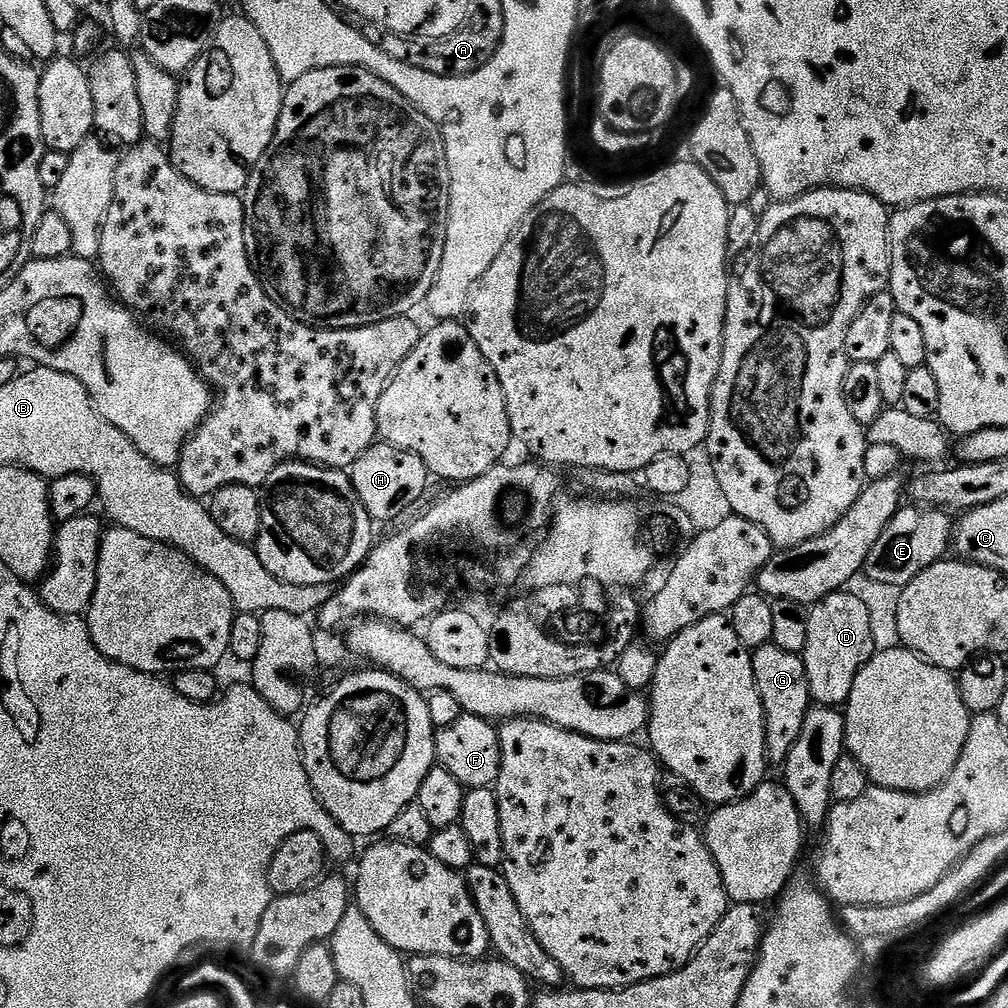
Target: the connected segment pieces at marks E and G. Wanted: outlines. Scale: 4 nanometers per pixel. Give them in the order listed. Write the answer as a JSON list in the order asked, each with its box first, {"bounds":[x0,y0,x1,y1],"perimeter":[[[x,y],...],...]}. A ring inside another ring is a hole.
[{"bounds":[863,506,954,590],"perimeter":[[[904,506],[896,513],[894,519],[888,523],[882,538],[874,542],[874,550],[864,563],[863,579],[877,584],[880,588],[896,588],[902,590],[922,570],[926,570],[931,564],[937,564],[945,559],[949,551],[950,541],[954,535],[954,520],[944,510],[921,510],[916,506]]]},{"bounds":[752,643,810,766],"perimeter":[[[770,643],[752,652],[752,665],[754,682],[762,698],[768,759],[773,765],[780,766],[788,759],[794,742],[798,742],[798,734],[802,734],[802,722],[810,707],[804,658],[803,655],[787,652],[778,645]]]}]

